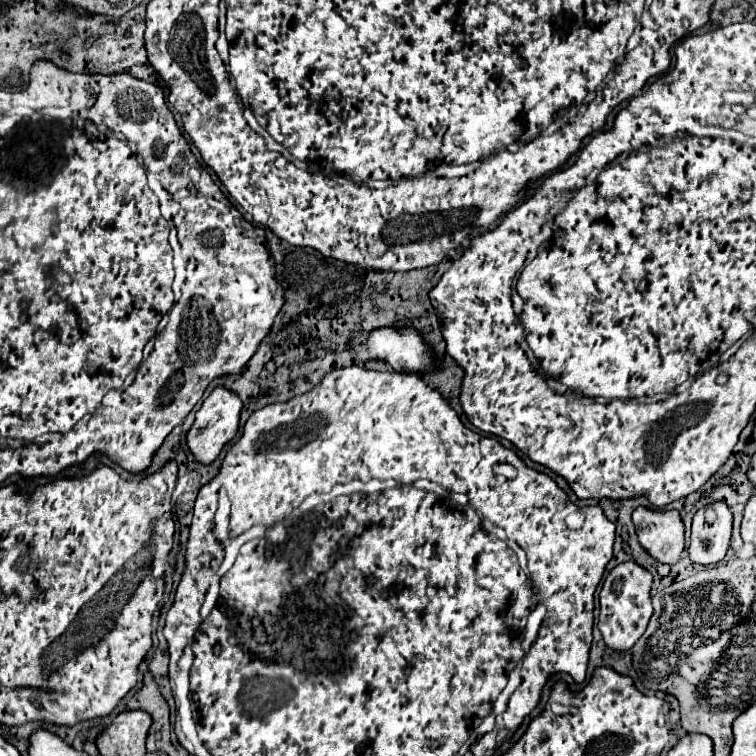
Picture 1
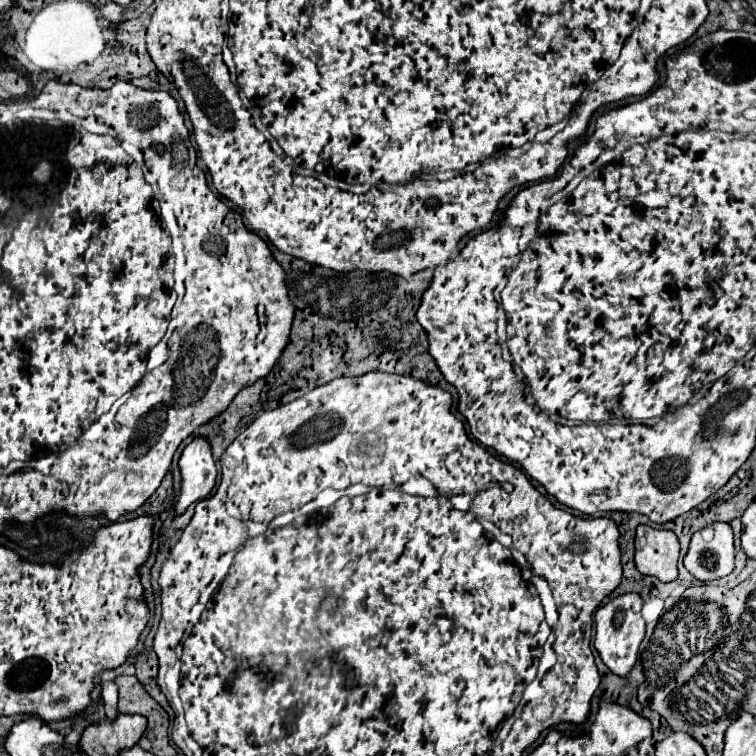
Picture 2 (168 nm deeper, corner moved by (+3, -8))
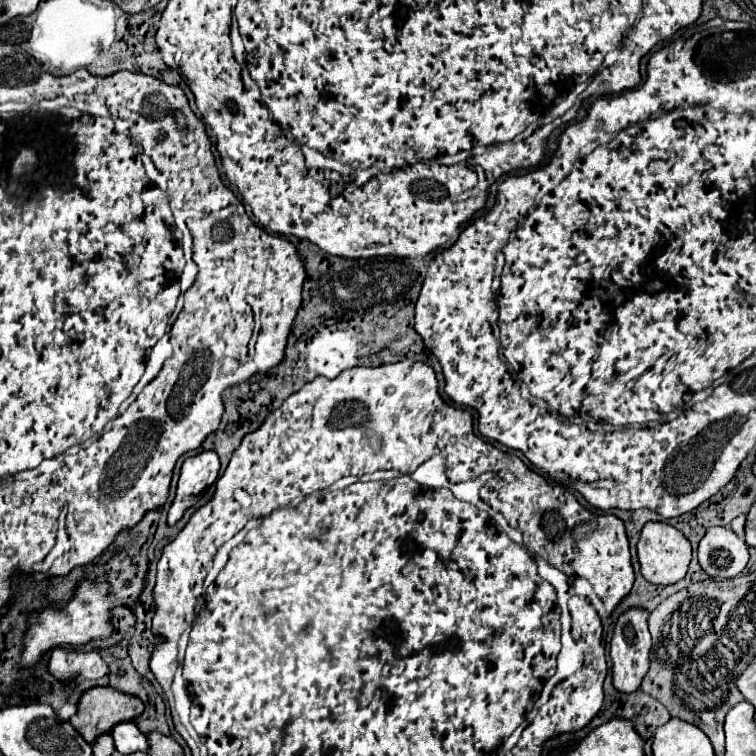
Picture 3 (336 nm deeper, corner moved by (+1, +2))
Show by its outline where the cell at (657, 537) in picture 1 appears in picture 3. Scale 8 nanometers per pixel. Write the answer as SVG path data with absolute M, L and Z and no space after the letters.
M649 521L641 529L641 537L637 543L637 555L639 555L639 563L641 563L641 575L649 583L671 585L685 577L689 561L691 561L691 545L689 545L687 537L677 527L673 527L669 523Z

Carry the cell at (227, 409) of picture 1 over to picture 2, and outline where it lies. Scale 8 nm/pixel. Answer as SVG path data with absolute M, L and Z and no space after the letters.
M195 439L183 449L179 459L181 493L175 501L175 515L181 515L191 503L205 499L215 487L217 467L211 455L211 447L205 439Z

